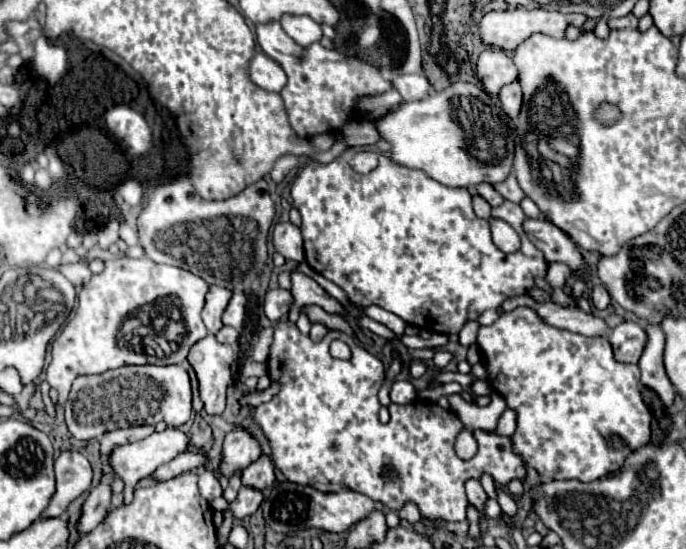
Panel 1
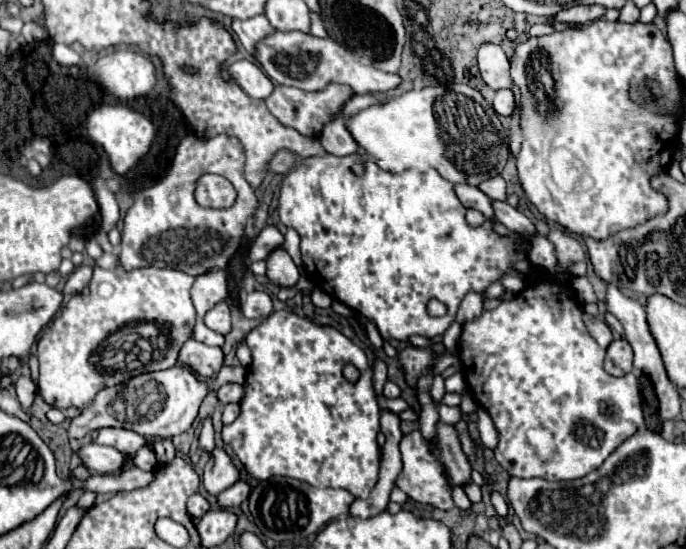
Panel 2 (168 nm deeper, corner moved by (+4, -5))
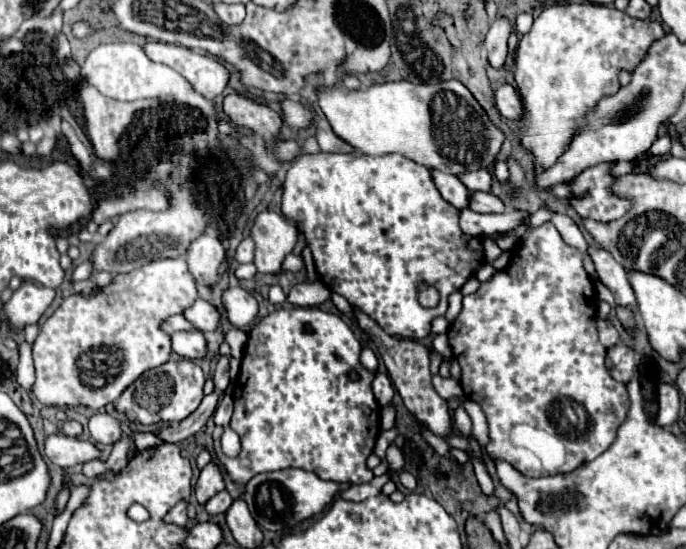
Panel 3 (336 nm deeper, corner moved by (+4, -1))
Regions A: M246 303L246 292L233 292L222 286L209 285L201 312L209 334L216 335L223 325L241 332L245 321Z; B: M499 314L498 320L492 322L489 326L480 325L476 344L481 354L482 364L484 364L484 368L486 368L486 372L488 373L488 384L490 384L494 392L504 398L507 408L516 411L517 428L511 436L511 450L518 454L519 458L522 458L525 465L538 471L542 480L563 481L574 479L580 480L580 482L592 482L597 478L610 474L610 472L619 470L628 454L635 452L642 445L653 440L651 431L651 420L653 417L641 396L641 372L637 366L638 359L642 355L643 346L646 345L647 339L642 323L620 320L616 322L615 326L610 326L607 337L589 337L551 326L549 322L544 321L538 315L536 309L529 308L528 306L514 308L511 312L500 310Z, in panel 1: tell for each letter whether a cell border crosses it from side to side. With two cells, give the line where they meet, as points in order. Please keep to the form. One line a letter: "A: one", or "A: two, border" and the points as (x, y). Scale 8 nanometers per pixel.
A: two, border (234, 292), (229, 297), (221, 313), (220, 319), (223, 324)
B: two, border (607, 336), (613, 356), (618, 361), (636, 364)

